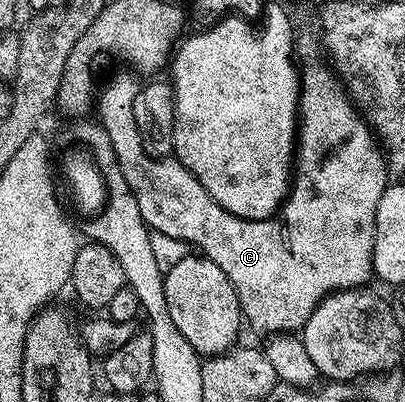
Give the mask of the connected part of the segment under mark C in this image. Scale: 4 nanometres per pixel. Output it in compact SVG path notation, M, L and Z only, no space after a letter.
M299 39L296 56L300 61L300 91L296 124L296 167L292 172L289 196L280 211L269 220L245 220L233 216L210 197L197 178L177 158L155 158L144 150L132 102L140 87L137 75L118 72L96 96L97 119L108 132L120 171L135 195L140 214L150 232L180 238L188 246L194 244L201 255L207 256L232 282L242 307L245 323L266 334L286 334L301 329L312 310L325 296L343 288L361 288L374 276L374 235L376 206L382 191L388 187L388 160L378 147L371 127L354 107L346 85L338 79L333 67L324 59L319 41Z

